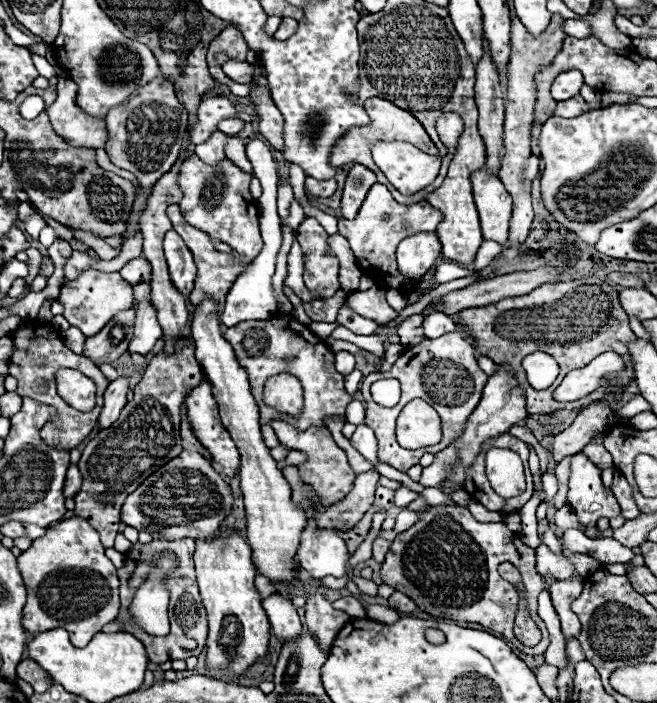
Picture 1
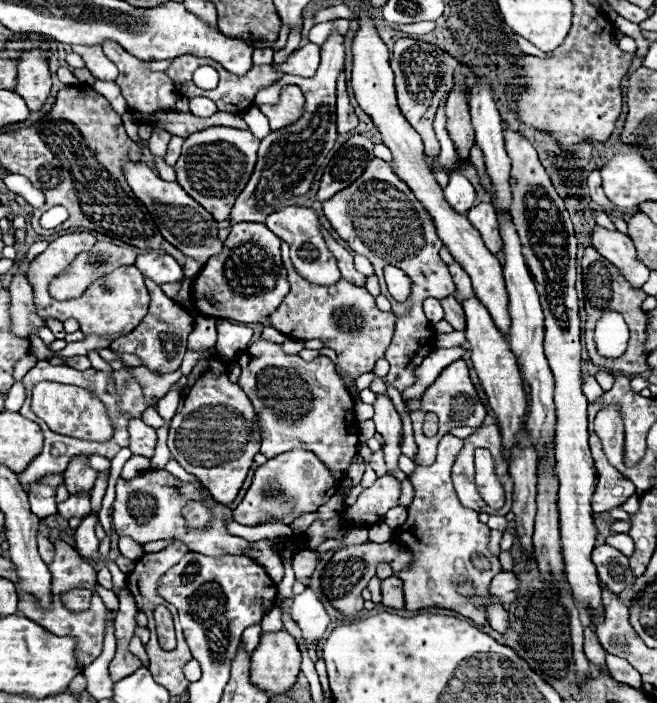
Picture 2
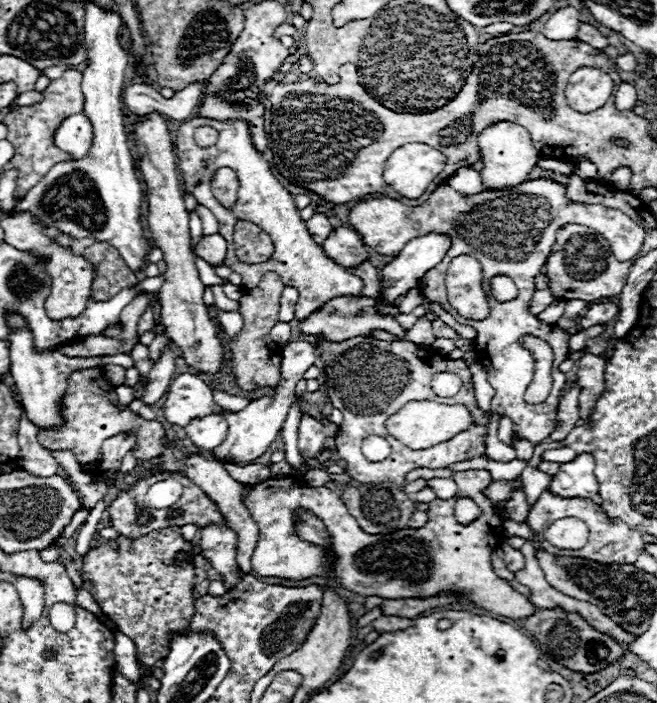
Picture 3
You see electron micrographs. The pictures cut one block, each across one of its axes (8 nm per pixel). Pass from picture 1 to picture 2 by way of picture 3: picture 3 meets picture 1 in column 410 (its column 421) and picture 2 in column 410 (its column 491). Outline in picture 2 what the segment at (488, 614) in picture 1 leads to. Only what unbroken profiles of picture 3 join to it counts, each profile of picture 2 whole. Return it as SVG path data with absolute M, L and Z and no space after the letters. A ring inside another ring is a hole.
M446 434L438 444L438 458L432 466L420 468L408 476L408 480L414 486L414 500L408 506L408 518L406 522L394 530L396 542L408 550L412 556L412 562L406 570L396 572L396 576L404 582L404 598L406 598L406 610L414 612L420 608L448 608L454 610L466 618L472 618L478 624L488 624L484 608L470 602L466 596L458 592L460 584L473 582L476 596L489 602L496 603L489 593L489 584L492 577L502 572L500 560L490 552L490 528L478 520L478 512L462 506L456 498L456 492L452 488L452 466L456 462L458 452L462 450L464 442L452 434ZM472 552L482 552L490 558L491 569L480 571L470 562Z

